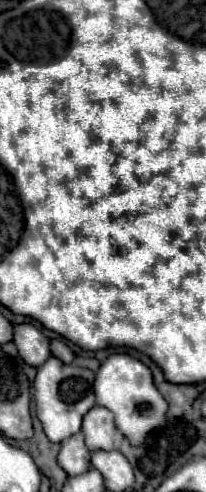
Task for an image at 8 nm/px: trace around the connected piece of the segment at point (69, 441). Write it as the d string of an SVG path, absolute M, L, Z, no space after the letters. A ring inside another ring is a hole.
M82 432L66 438L60 444L58 452L58 464L64 468L68 476L78 476L90 468L90 452L84 444Z

